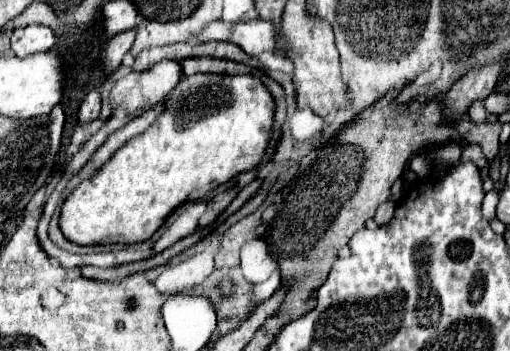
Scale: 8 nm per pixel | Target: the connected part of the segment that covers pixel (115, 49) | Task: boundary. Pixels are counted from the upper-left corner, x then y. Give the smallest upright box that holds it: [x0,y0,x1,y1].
[101,28,137,72]

